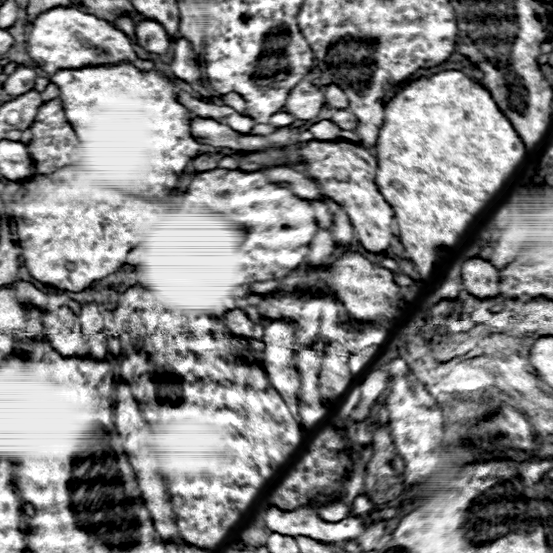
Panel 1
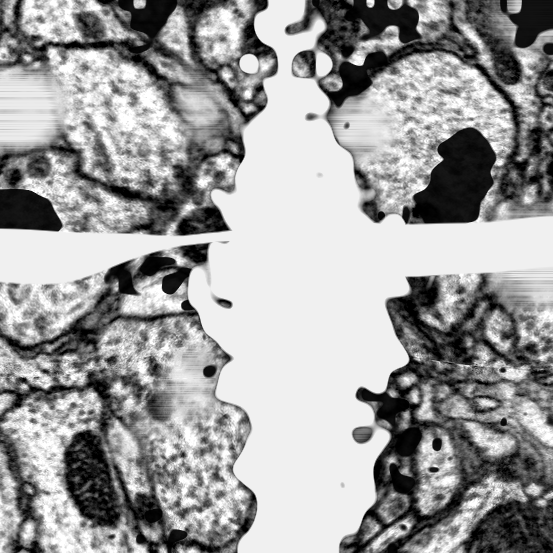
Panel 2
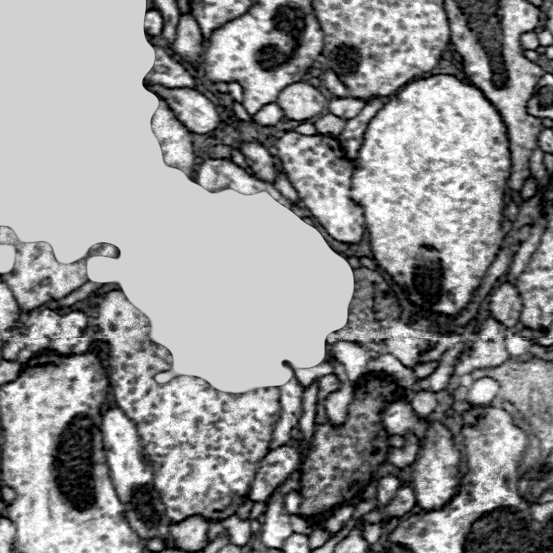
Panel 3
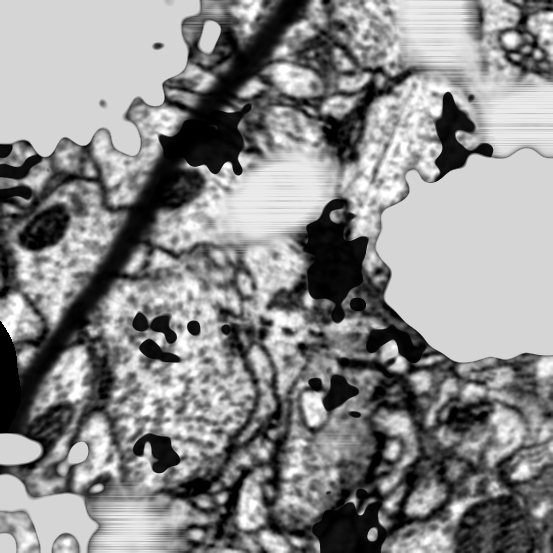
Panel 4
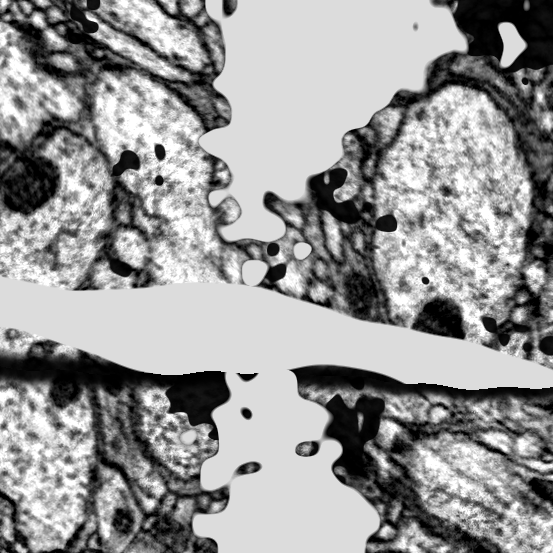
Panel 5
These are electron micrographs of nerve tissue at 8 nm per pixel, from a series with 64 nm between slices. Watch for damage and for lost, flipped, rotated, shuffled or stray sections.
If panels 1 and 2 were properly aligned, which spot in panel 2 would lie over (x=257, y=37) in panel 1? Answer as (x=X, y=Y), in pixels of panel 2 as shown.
(x=246, y=3)

